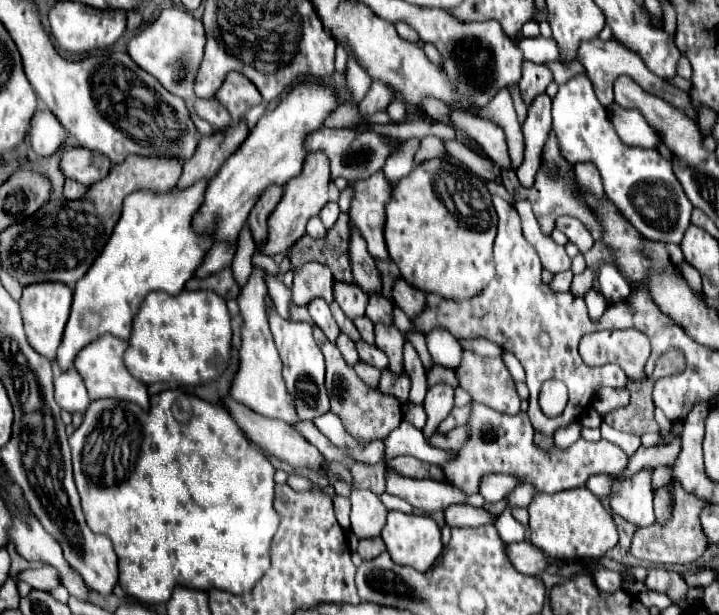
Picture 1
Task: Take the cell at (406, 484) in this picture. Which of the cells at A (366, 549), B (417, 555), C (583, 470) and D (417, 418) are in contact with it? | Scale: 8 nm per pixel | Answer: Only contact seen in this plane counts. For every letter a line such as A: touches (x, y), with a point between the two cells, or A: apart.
A: apart
B: touches (423, 513)
C: touches (457, 486)
D: apart

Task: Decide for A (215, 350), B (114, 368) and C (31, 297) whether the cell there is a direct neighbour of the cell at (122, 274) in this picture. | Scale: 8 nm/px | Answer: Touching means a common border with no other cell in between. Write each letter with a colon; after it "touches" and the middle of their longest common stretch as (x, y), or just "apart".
A: touches (143, 301)
B: touches (94, 341)
C: touches (65, 323)

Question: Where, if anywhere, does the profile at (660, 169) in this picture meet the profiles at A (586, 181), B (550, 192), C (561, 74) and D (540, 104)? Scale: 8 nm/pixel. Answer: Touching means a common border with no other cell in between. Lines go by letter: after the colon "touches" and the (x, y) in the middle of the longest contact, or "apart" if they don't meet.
A: touches (598, 173)
B: touches (559, 148)
C: touches (571, 77)
D: touches (551, 113)

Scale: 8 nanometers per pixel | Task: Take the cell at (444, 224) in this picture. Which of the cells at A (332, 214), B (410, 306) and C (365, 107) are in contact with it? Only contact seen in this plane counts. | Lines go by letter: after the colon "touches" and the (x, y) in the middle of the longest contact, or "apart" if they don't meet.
A: apart
B: touches (411, 285)
C: apart

